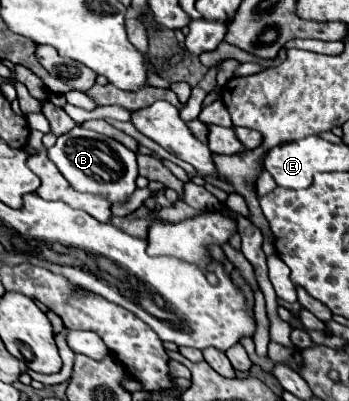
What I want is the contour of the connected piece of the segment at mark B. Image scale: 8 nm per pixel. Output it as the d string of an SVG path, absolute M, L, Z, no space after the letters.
M77 125L69 133L59 135L57 143L49 149L49 159L65 175L73 189L101 195L111 203L127 203L133 191L137 189L135 179L139 173L135 153L119 141L105 137L97 131L87 131Z

